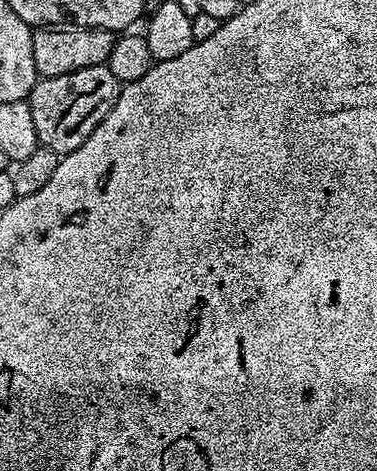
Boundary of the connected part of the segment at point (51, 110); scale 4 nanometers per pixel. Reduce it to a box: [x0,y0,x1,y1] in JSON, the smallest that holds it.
[29,64,122,155]

